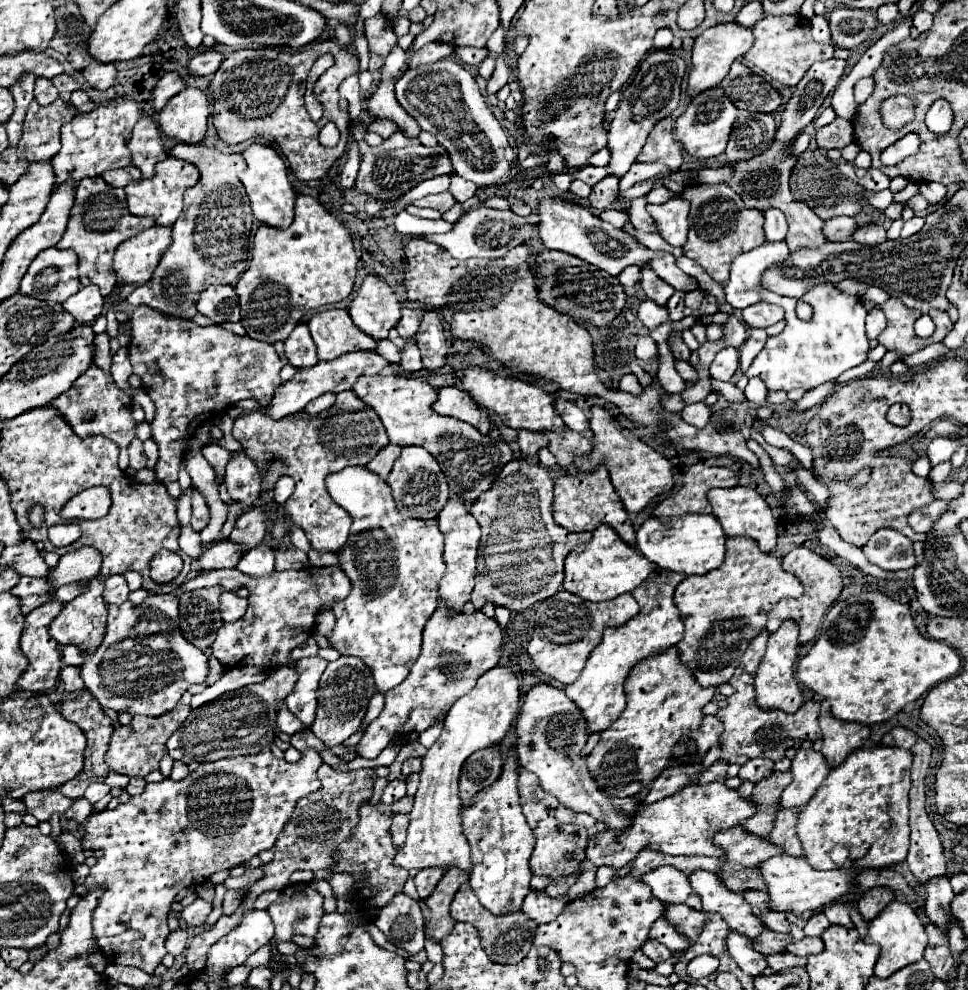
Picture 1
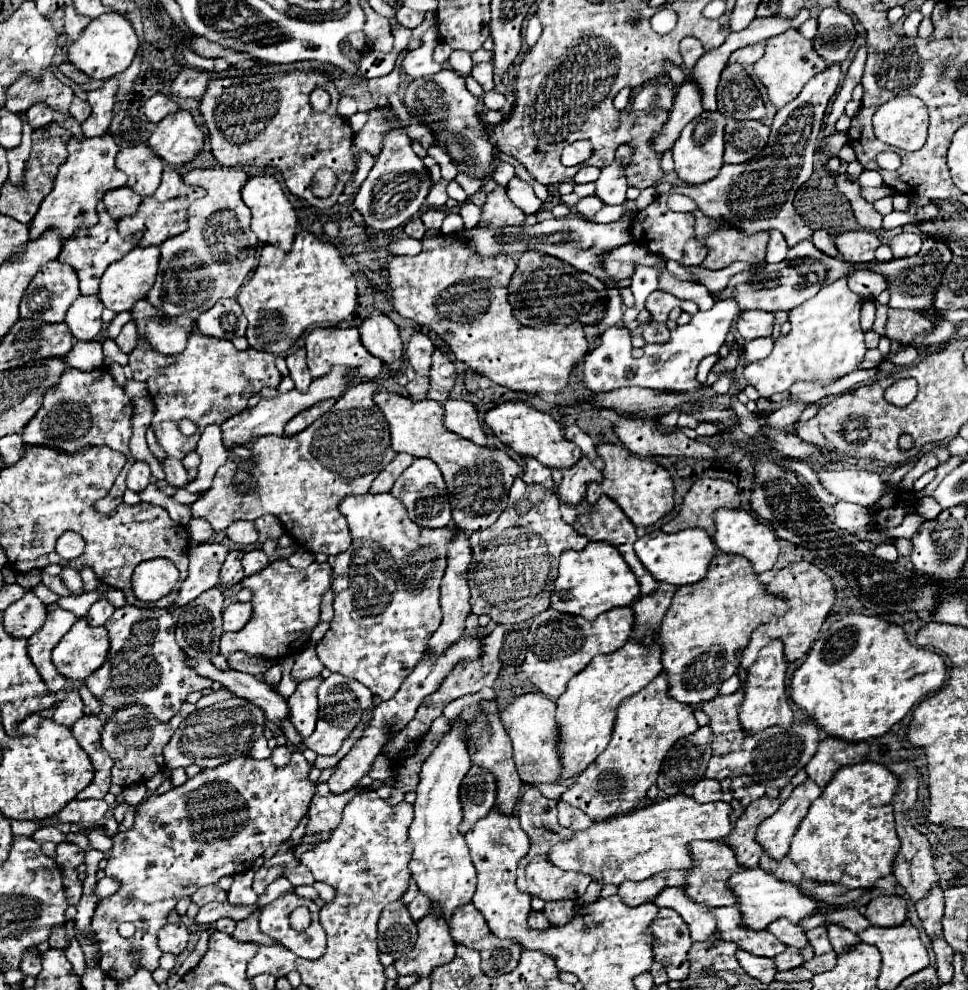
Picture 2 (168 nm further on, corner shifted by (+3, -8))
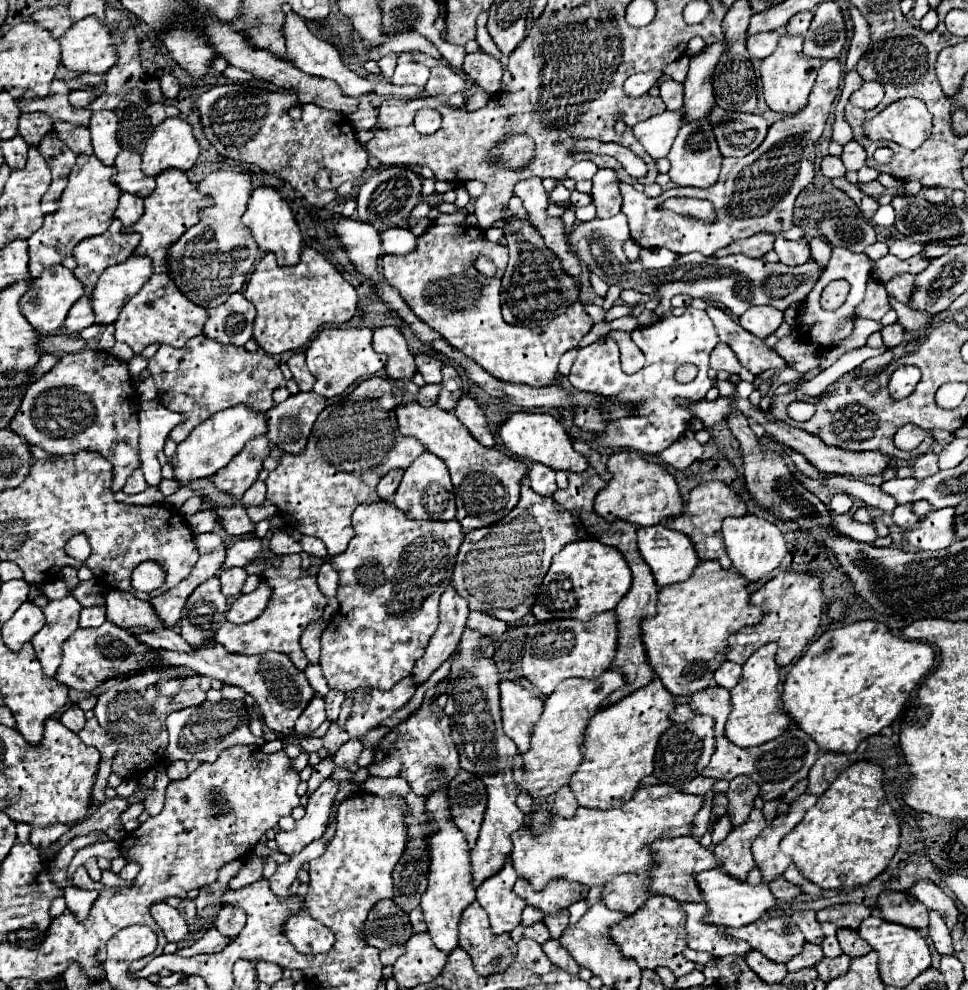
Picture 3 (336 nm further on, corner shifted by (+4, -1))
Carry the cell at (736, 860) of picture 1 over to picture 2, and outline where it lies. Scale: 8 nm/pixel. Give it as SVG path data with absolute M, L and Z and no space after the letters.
M704 840L690 842L690 854L694 864L688 870L686 884L684 884L684 892L688 894L688 898L708 908L734 906L734 896L726 890L726 876L742 870L736 862L736 854L724 842L704 842Z

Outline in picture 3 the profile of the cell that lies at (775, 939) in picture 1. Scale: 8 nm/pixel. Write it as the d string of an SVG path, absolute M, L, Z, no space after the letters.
M805 943L803 951L799 955L795 955L793 959L789 959L787 963L787 971L797 971L797 969L803 969L803 967L813 967L817 961L823 959L823 951L819 945L811 945L811 943Z

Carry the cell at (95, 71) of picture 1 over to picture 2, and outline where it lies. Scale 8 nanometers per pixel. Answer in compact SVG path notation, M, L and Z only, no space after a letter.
M110 78L104 82L102 88L88 92L92 114L88 116L88 120L82 122L82 132L86 138L108 134L112 122L112 108L116 104L116 90L118 90L118 80Z

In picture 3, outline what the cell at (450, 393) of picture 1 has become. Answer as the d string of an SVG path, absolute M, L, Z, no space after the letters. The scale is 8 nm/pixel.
M461 397L457 401L457 409L455 409L455 415L459 417L459 421L469 429L469 433L485 447L493 447L495 441L493 441L493 435L487 427L487 421L485 421L485 413L479 409L479 405L469 399L469 397Z

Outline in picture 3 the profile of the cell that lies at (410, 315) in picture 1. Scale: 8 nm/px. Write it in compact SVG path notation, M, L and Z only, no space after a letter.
M419 353L415 355L415 365L425 383L441 383L441 361L435 355Z

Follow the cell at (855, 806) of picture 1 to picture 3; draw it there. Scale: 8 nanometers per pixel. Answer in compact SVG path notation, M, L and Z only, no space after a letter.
M857 761L845 769L831 787L817 799L817 803L805 813L803 821L781 841L781 849L793 859L795 867L815 885L823 889L849 891L859 885L867 885L875 879L891 861L899 847L899 821L883 791L883 769L871 761Z

